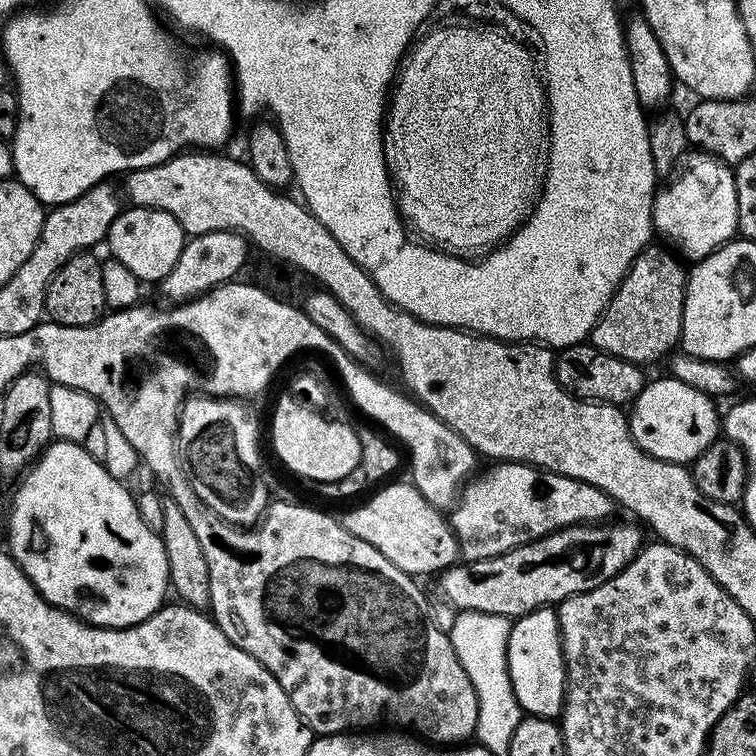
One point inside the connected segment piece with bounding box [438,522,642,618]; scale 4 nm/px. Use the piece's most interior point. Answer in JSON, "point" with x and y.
{"point":[544,572]}

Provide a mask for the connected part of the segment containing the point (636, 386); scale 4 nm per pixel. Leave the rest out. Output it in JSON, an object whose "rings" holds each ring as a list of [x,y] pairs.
{"rings":[[[590,342],[572,344],[559,349],[556,361],[558,382],[571,396],[597,404],[631,405],[646,383],[645,369],[617,356],[598,350]]]}

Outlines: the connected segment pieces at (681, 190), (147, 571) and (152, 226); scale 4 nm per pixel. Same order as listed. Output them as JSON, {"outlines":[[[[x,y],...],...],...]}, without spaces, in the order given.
{"outlines":[[[[699,150],[689,153],[682,164],[682,170],[684,174],[676,181],[677,178],[671,179],[668,186],[664,185],[655,193],[652,201],[652,223],[653,229],[660,235],[660,233],[668,238],[674,245],[672,245],[686,260],[687,258],[690,262],[695,262],[698,260],[704,260],[705,257],[709,256],[716,248],[720,248],[724,243],[729,242],[729,240],[735,237],[737,233],[737,218],[738,218],[738,200],[737,200],[737,184],[735,171],[724,161],[718,159],[714,155],[710,155],[708,152],[702,152]]],[[[53,439],[52,443],[44,449],[39,455],[38,459],[23,473],[22,479],[16,485],[20,484],[16,488],[16,493],[12,496],[12,505],[8,508],[8,544],[6,544],[7,551],[12,553],[12,557],[16,559],[16,565],[18,565],[26,574],[26,578],[32,580],[32,584],[36,588],[36,591],[40,593],[42,598],[46,598],[48,604],[53,604],[55,608],[63,608],[65,612],[71,612],[74,616],[79,616],[81,620],[87,622],[87,624],[95,624],[97,628],[128,628],[131,624],[140,624],[146,618],[150,618],[159,608],[165,607],[166,599],[164,595],[169,595],[170,585],[168,583],[168,563],[166,562],[166,550],[162,546],[162,538],[158,532],[150,530],[150,526],[146,526],[146,522],[142,522],[142,514],[138,514],[138,506],[136,505],[136,496],[133,493],[128,493],[125,486],[121,481],[116,480],[110,473],[104,468],[103,463],[99,459],[96,460],[90,453],[84,449],[83,443],[75,444],[69,440],[57,440]]],[[[125,207],[114,218],[108,231],[106,248],[109,248],[111,259],[122,262],[130,274],[134,274],[142,282],[159,282],[170,270],[174,270],[174,262],[178,262],[178,254],[182,254],[186,234],[182,226],[170,214],[153,208]]]]}

